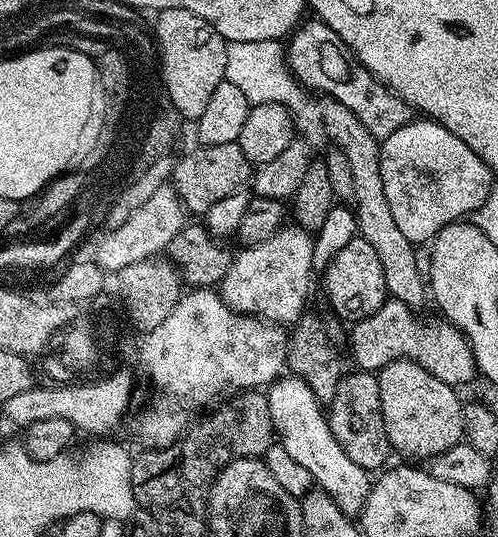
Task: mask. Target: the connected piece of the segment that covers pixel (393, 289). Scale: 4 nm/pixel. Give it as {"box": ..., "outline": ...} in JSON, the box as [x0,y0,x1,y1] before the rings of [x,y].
{"box":[318,99,428,309],"outline":[[[326,99],[318,108],[318,115],[322,118],[322,130],[325,131],[327,140],[333,146],[343,150],[344,157],[352,168],[352,185],[356,189],[352,200],[352,210],[358,222],[359,236],[376,249],[376,257],[380,257],[380,265],[384,269],[384,285],[389,298],[404,301],[411,309],[418,309],[422,302],[427,302],[428,287],[424,276],[416,269],[414,256],[415,244],[404,237],[392,218],[392,209],[388,205],[388,196],[384,193],[384,181],[380,177],[380,141],[364,129],[364,125],[344,105],[335,99]]]}

